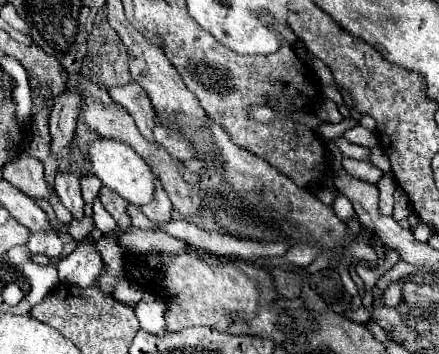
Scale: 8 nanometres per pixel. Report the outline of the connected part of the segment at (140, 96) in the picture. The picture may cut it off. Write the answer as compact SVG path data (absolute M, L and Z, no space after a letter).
M136 81L128 83L126 87L112 87L108 89L108 93L116 103L122 103L130 111L142 135L146 135L146 139L152 141L152 129L156 125L156 109L148 93Z

